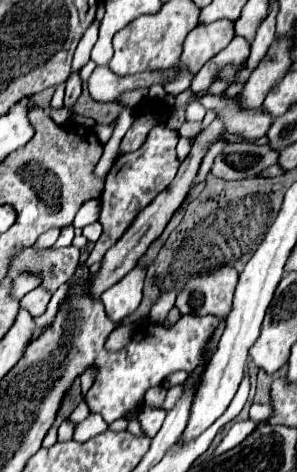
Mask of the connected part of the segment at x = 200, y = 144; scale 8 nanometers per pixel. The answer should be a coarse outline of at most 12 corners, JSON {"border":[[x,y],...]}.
{"border":[[225,127],[195,137],[177,177],[105,253],[89,291],[101,297],[137,265],[187,197]]}

